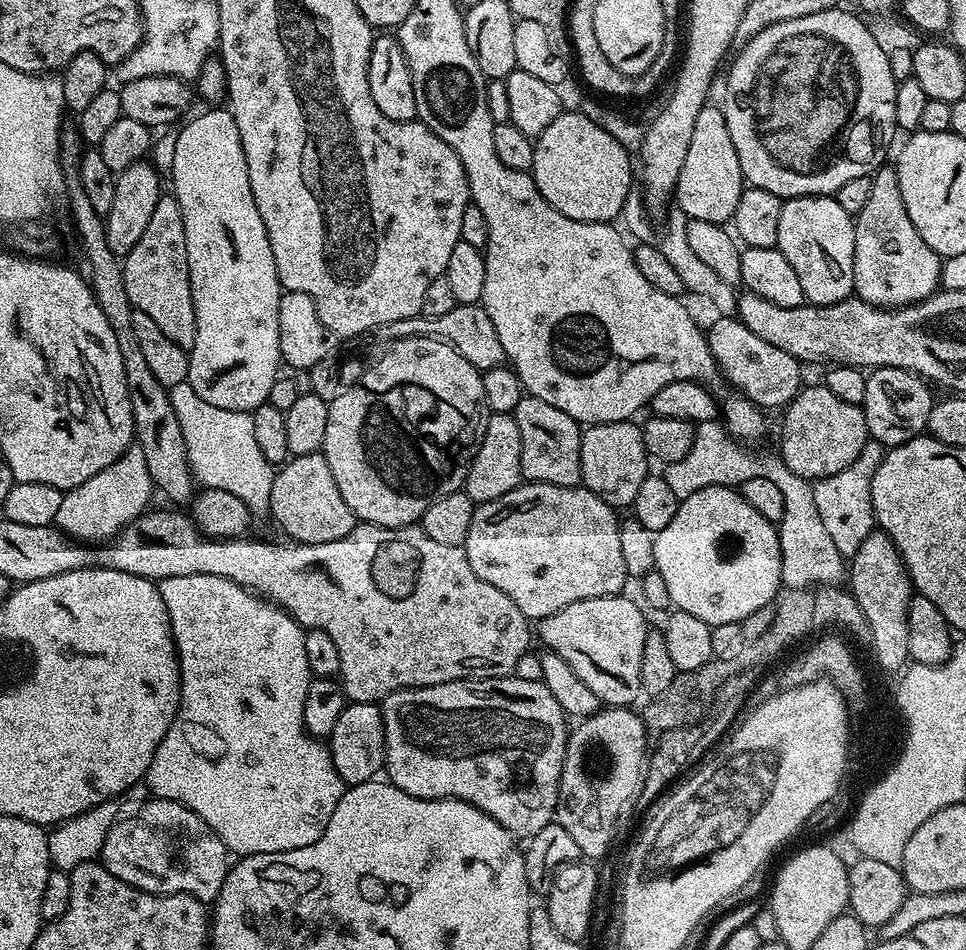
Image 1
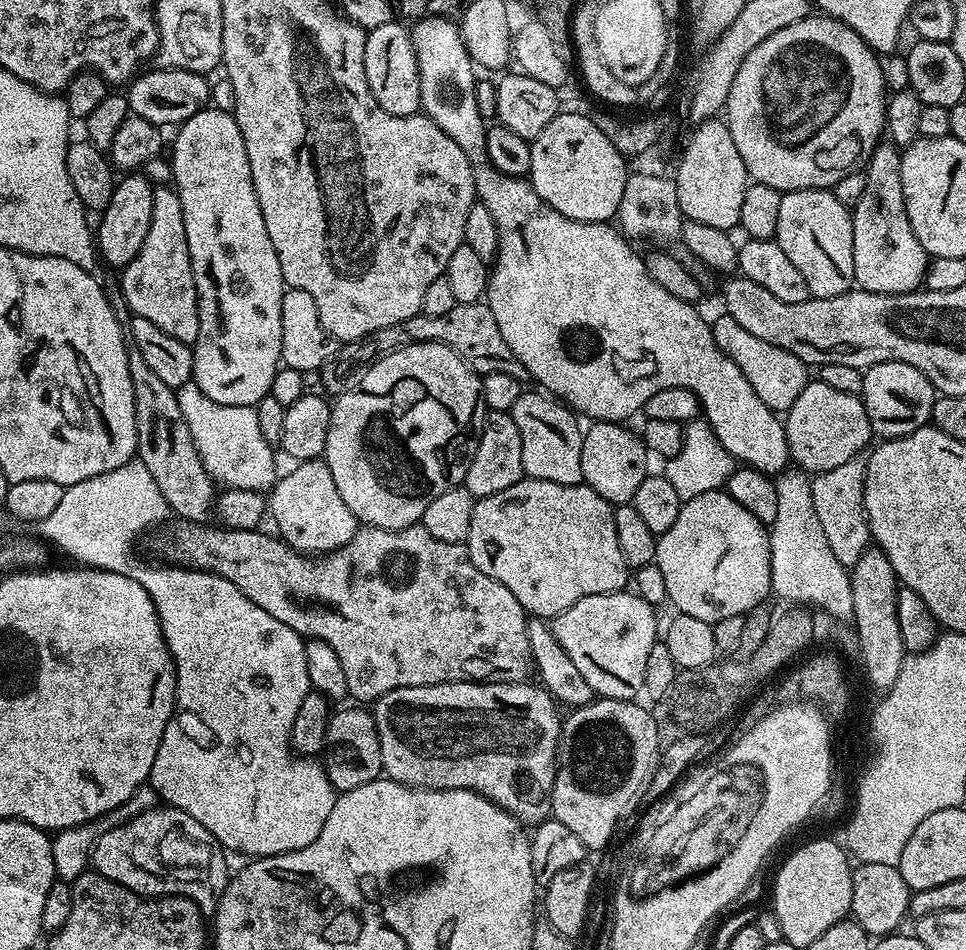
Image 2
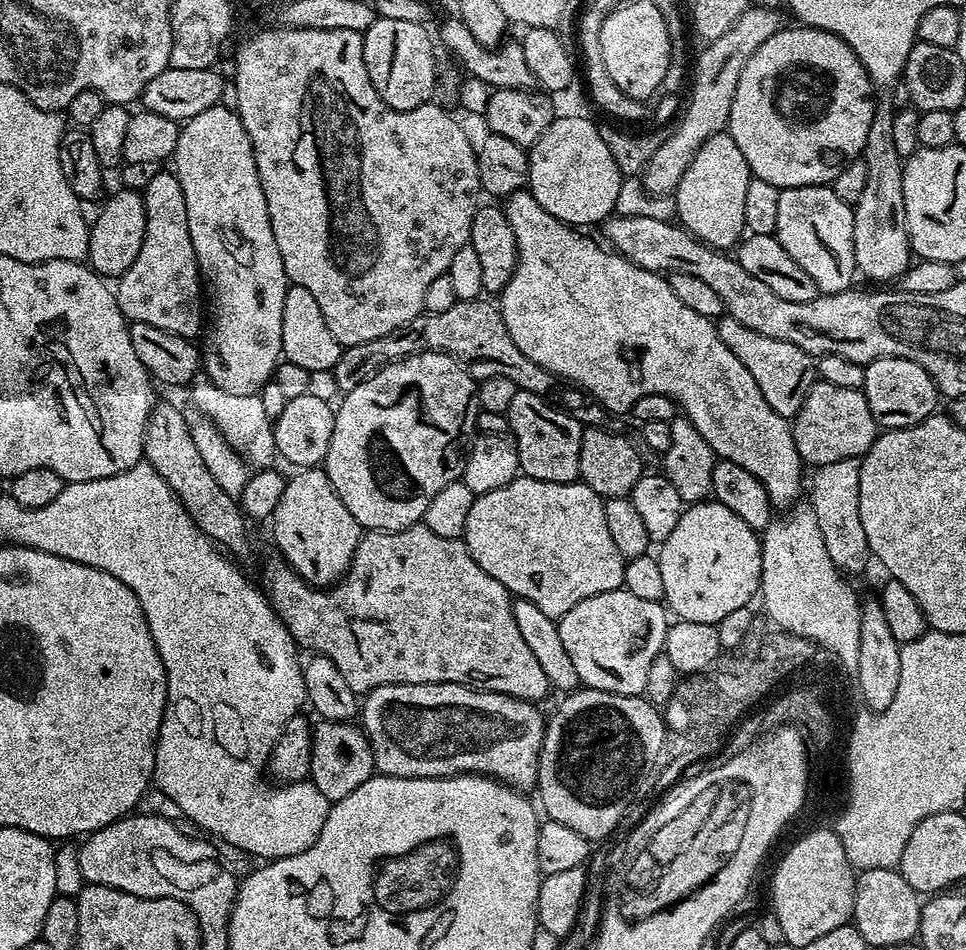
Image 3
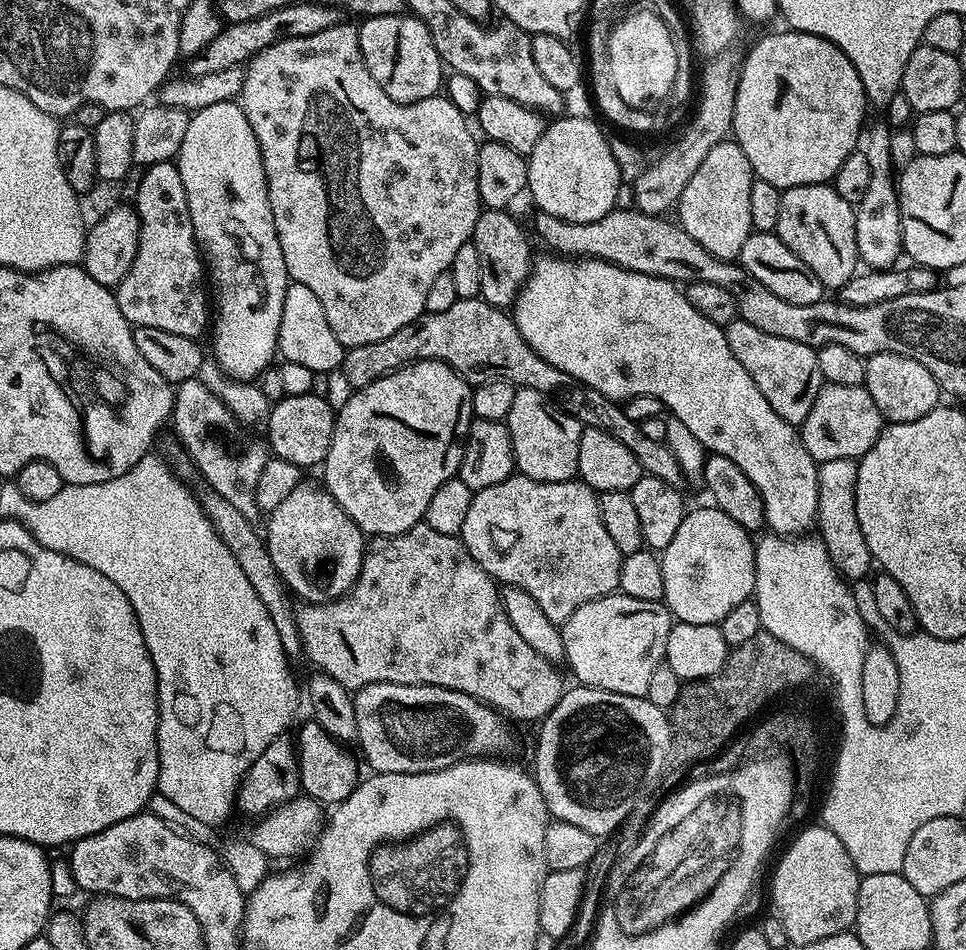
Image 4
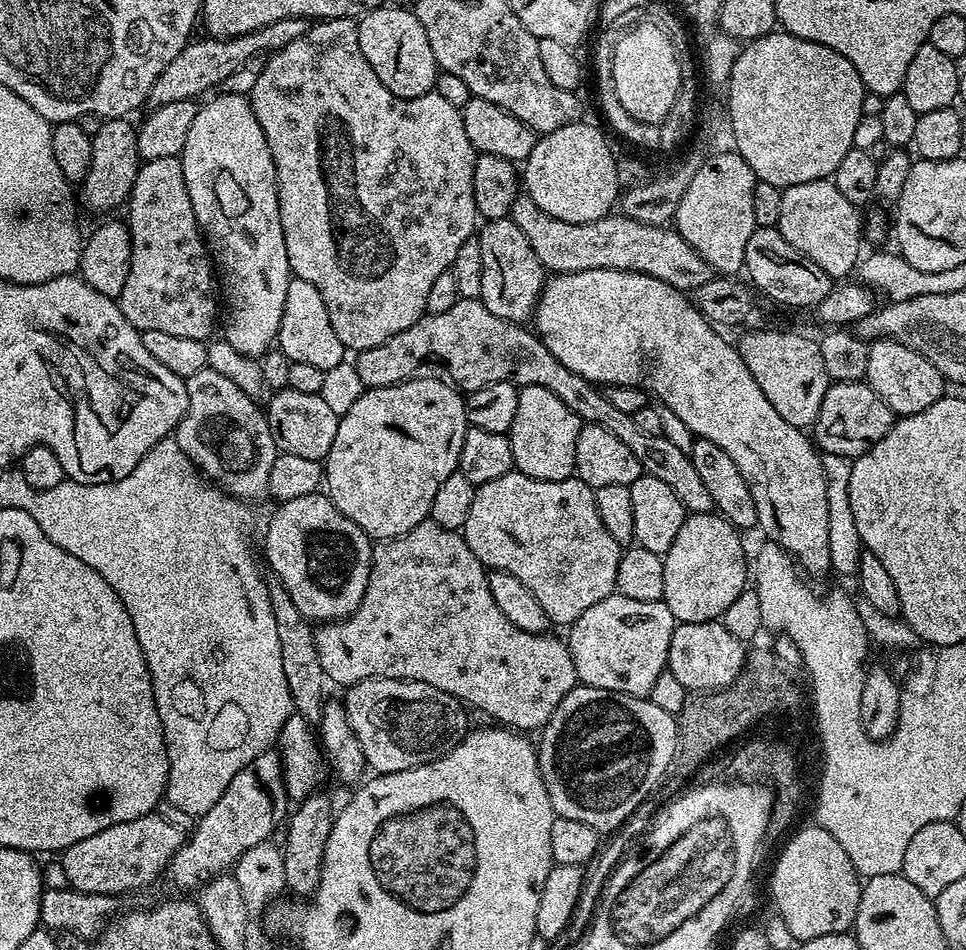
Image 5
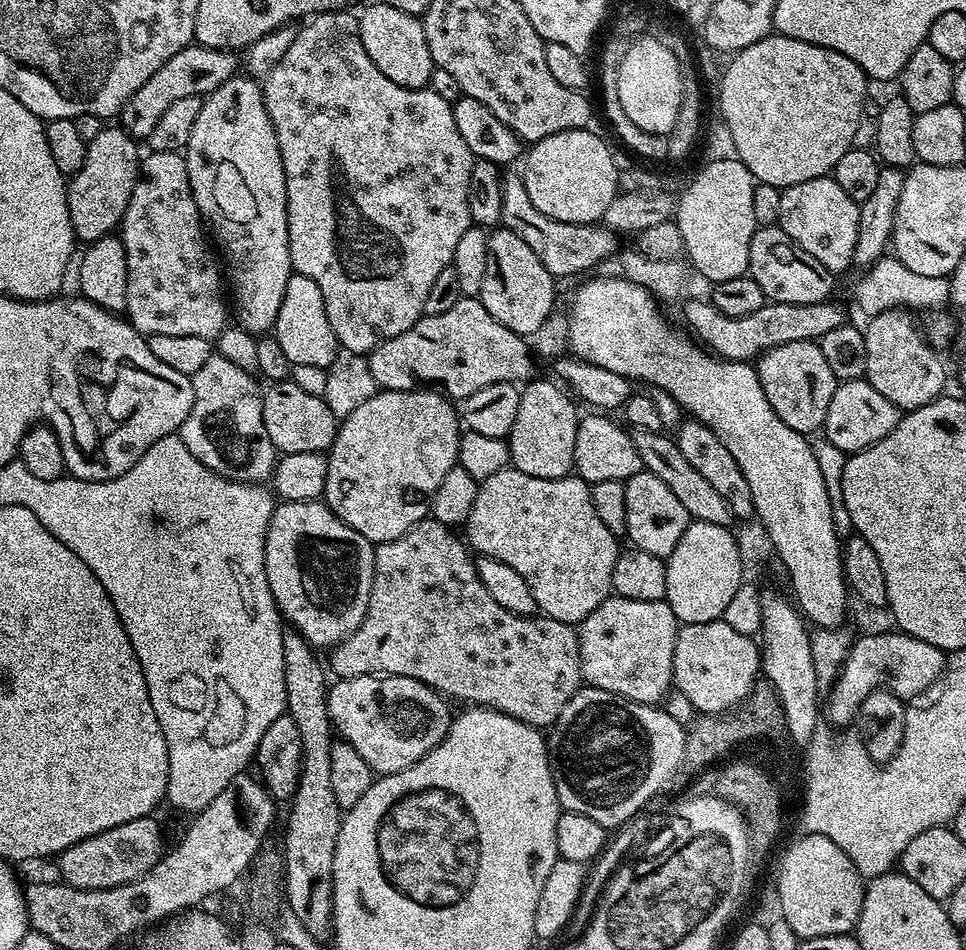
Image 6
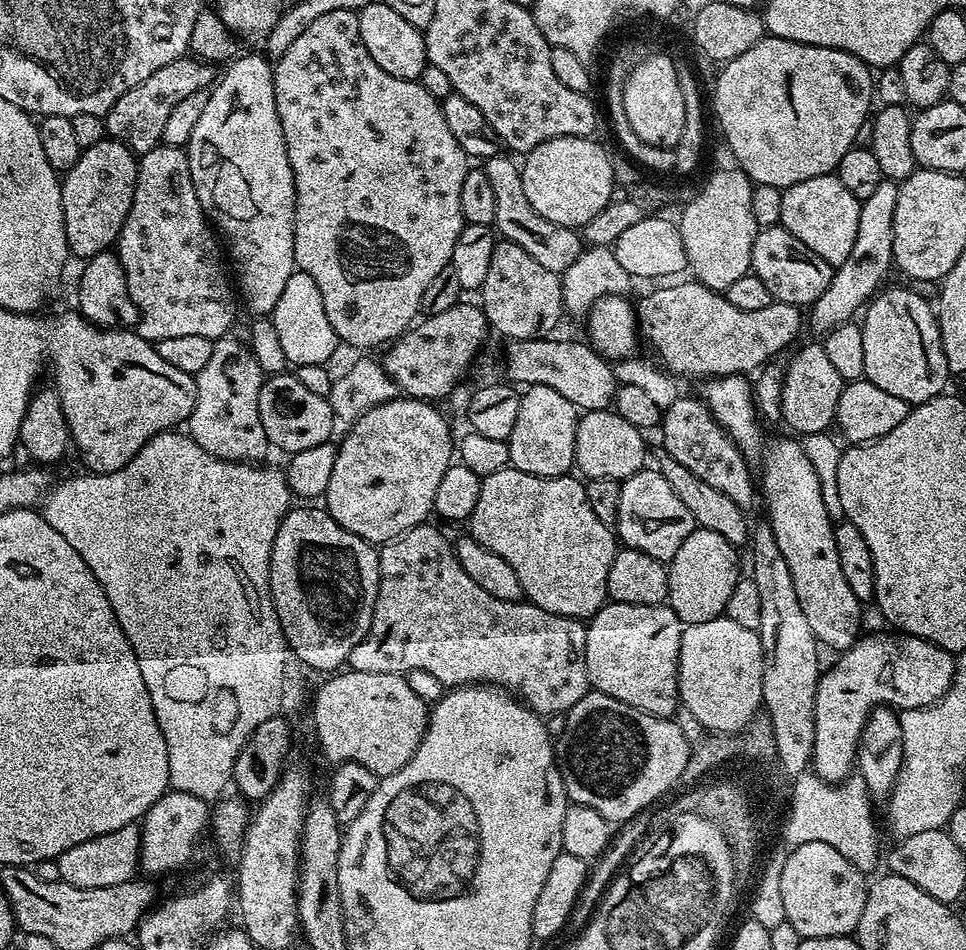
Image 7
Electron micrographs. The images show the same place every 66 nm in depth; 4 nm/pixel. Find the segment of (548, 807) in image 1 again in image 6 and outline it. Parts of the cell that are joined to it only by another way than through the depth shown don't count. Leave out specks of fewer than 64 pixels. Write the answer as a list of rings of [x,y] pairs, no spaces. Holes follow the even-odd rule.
[[[359,676],[358,678],[340,678],[328,689],[328,717],[332,720],[333,729],[339,733],[346,743],[354,746],[354,750],[358,750],[358,754],[362,754],[362,758],[366,758],[366,762],[371,766],[373,773],[376,774],[387,774],[406,770],[411,764],[417,764],[430,750],[434,750],[434,746],[438,746],[443,742],[444,736],[448,733],[448,728],[452,725],[454,719],[453,713],[448,713],[448,704],[449,701],[441,696],[440,693],[432,688],[428,688],[414,678],[406,678],[405,676]]]

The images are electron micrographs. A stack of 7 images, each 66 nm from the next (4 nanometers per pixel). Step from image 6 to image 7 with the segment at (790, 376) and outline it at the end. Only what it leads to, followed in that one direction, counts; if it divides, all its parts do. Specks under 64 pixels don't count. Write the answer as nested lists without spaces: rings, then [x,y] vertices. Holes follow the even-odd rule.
[[[823,343],[797,347],[791,353],[792,361],[784,368],[782,398],[780,399],[780,420],[788,423],[801,437],[819,432],[828,432],[833,427],[838,410],[838,398],[842,398],[845,381],[838,369],[830,363]]]

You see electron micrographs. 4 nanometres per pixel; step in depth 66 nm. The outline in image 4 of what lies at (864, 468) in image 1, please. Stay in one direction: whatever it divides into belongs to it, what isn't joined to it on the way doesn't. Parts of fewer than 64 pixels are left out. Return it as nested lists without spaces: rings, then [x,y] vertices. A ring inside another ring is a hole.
[[[830,458],[819,461],[818,514],[815,527],[818,529],[820,540],[830,554],[832,565],[848,582],[865,579],[869,575],[867,572],[874,568],[870,546],[866,546],[862,526],[858,526],[858,510],[854,510],[854,490],[857,482],[858,463],[856,460]]]

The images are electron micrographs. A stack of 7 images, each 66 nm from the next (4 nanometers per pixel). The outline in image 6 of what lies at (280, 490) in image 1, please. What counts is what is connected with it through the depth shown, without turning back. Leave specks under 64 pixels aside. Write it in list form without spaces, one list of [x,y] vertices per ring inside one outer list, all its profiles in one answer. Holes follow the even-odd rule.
[[[323,499],[277,503],[264,543],[264,565],[281,617],[313,649],[331,650],[362,626],[370,606],[376,549],[331,512]]]

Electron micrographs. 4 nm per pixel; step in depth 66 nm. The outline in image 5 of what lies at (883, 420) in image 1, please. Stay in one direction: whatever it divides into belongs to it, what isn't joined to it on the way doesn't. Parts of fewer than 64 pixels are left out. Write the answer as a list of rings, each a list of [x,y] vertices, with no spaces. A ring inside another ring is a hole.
[[[873,340],[868,344],[870,362],[866,366],[866,383],[890,406],[897,417],[918,414],[918,410],[926,410],[940,397],[945,395],[946,381],[938,370],[934,370],[931,362],[926,362],[922,354],[910,350],[893,340]]]

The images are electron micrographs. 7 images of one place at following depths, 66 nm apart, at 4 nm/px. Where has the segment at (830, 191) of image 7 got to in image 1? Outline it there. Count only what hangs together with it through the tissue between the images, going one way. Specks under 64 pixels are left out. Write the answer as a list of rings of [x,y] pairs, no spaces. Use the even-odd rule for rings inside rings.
[[[835,195],[793,196],[782,203],[776,247],[794,266],[809,304],[837,304],[854,292],[854,217],[838,206]]]

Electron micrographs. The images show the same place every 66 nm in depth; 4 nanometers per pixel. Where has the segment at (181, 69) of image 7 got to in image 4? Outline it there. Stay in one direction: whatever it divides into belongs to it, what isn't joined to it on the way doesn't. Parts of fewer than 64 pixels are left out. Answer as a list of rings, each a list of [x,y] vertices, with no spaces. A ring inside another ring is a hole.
[[[295,2],[292,5],[284,5],[280,9],[270,10],[260,17],[250,18],[246,22],[228,24],[221,27],[220,33],[204,47],[197,56],[187,61],[189,77],[198,77],[206,74],[216,74],[218,70],[230,70],[240,65],[247,65],[253,56],[257,56],[262,50],[274,46],[283,40],[290,38],[310,38],[310,34],[322,34],[322,30],[341,27],[342,12],[339,8],[330,5],[318,5],[315,2],[301,4]]]

